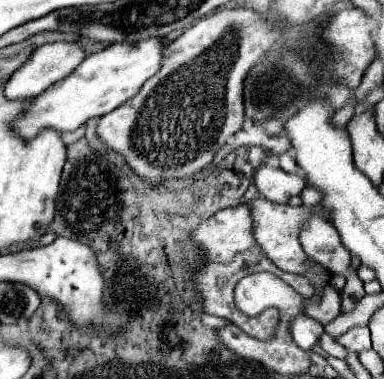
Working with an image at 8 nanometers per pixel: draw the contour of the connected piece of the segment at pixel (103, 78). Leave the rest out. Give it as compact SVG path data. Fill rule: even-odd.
M148 37L136 43L110 43L102 51L88 55L66 79L54 83L50 89L44 91L44 95L38 95L32 101L32 105L24 111L20 121L16 121L16 131L24 139L32 139L40 129L46 127L52 127L60 133L74 131L88 119L102 117L114 111L130 97L134 97L140 91L140 87L160 71L162 49L162 37Z

